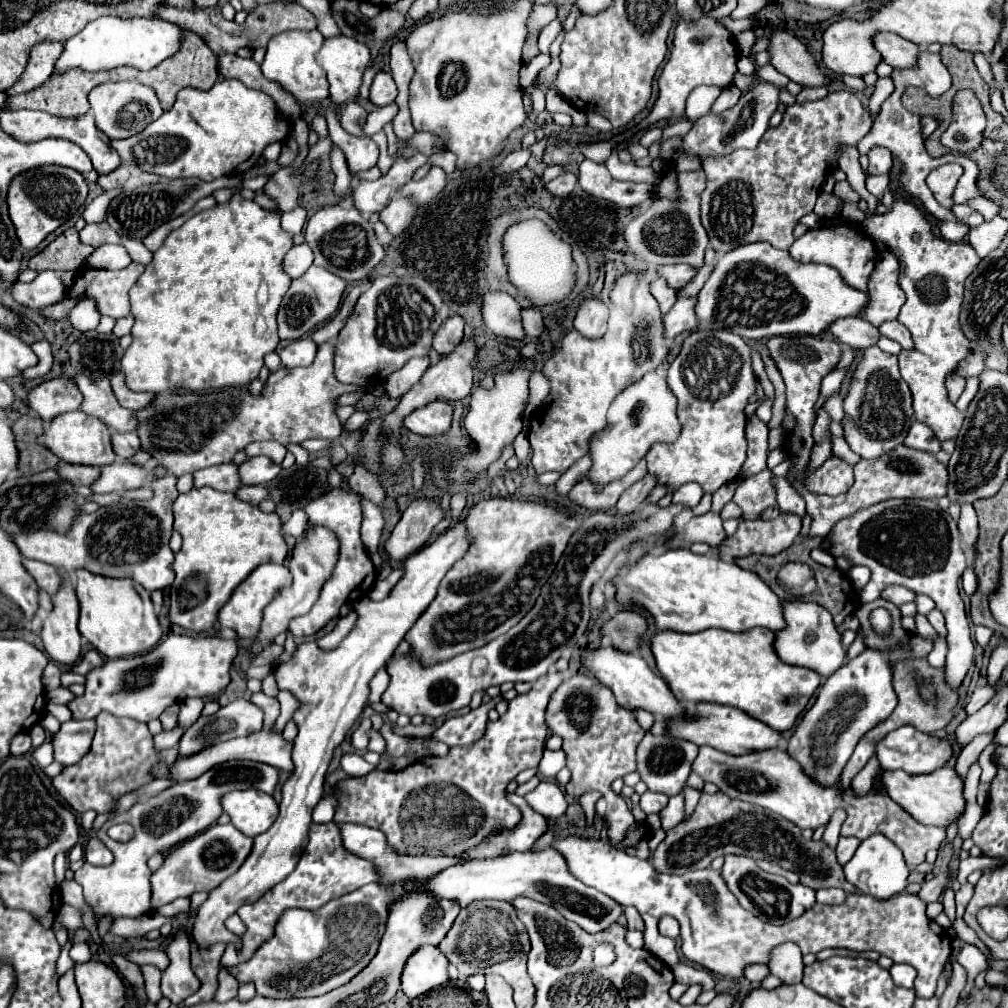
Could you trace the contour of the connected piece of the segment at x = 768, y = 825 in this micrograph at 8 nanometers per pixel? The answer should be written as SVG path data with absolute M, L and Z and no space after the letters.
M702 791L700 803L690 819L670 829L664 841L652 855L654 869L660 873L684 875L688 871L706 869L720 855L746 855L752 859L768 859L788 871L798 873L802 885L818 891L828 887L844 889L846 893L860 893L844 879L842 865L836 859L836 851L824 841L806 841L802 829L792 821L740 799L730 799L724 793L708 795Z

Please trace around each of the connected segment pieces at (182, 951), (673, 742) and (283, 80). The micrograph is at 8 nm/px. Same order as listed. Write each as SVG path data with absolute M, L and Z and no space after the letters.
M180 925L180 929L172 933L164 951L170 959L170 965L162 973L162 993L174 1005L180 1005L200 987L200 981L190 967L190 939L186 925Z
M646 733L638 745L638 767L636 767L636 771L650 791L658 791L658 793L672 797L684 789L686 779L690 775L692 761L696 759L696 755L698 755L698 747L690 741L674 739L670 735L654 737L654 735Z
M312 29L312 31L280 33L280 35L272 37L272 41L268 43L264 63L260 65L266 79L278 83L284 91L288 91L296 99L296 103L302 107L302 115L310 107L318 105L322 99L328 97L326 73L316 61L316 53L318 53L318 49L322 45L324 45L324 37L316 29Z

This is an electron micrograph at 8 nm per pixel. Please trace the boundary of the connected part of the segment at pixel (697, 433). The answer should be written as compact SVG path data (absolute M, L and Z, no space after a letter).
M700 329L694 331L684 343L678 357L668 369L668 385L678 399L678 419L682 425L680 437L674 443L656 443L646 455L648 471L658 479L658 483L668 485L672 491L680 485L694 481L706 493L714 493L722 485L734 481L746 461L746 415L744 407L756 391L756 375L752 371L752 349L750 345L728 331Z

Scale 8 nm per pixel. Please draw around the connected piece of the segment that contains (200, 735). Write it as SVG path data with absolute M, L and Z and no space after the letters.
M236 699L226 707L220 707L212 717L200 717L180 739L180 755L192 755L200 749L228 741L232 737L244 737L260 731L264 725L264 711L248 699Z

